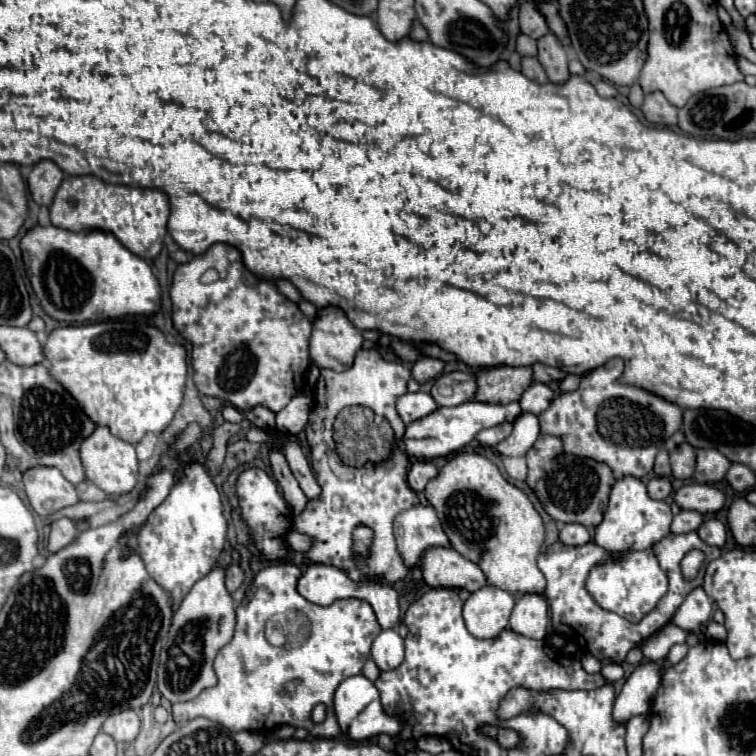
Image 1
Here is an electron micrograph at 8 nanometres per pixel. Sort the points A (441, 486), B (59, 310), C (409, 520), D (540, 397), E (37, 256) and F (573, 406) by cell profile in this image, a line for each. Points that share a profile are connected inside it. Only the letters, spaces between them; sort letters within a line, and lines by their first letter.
A
B E
C
D
F

